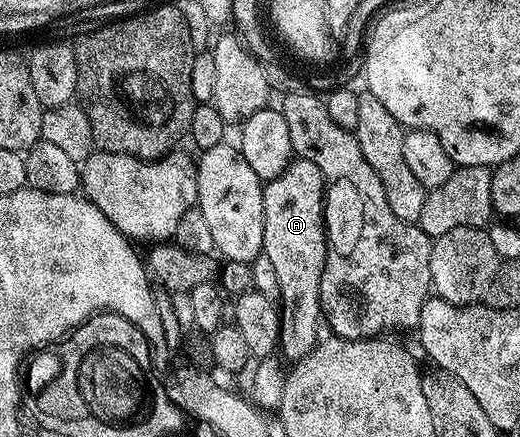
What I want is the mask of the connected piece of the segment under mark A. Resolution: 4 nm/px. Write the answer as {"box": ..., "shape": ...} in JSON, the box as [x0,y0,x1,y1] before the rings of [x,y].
{"box":[262,160,327,362],"shape":[[[292,160],[288,169],[286,169],[280,177],[266,182],[263,187],[263,251],[262,254],[269,257],[270,262],[274,264],[274,270],[278,278],[278,286],[281,287],[281,309],[285,324],[280,330],[281,351],[290,359],[290,362],[300,361],[306,353],[309,352],[314,345],[320,340],[319,325],[321,329],[321,310],[319,308],[319,288],[321,287],[321,271],[325,267],[325,259],[327,258],[327,230],[323,223],[323,203],[325,200],[325,186],[323,176],[321,175],[321,167],[317,167],[317,163],[309,163],[308,161]]]}

